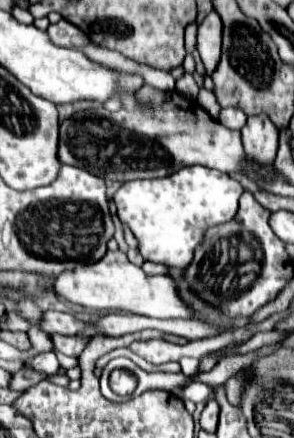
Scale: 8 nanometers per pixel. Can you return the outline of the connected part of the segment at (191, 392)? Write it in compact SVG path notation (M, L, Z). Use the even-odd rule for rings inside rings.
M190 384L183 388L184 398L192 400L192 402L206 402L208 396L210 396L210 388L206 388L206 384Z

